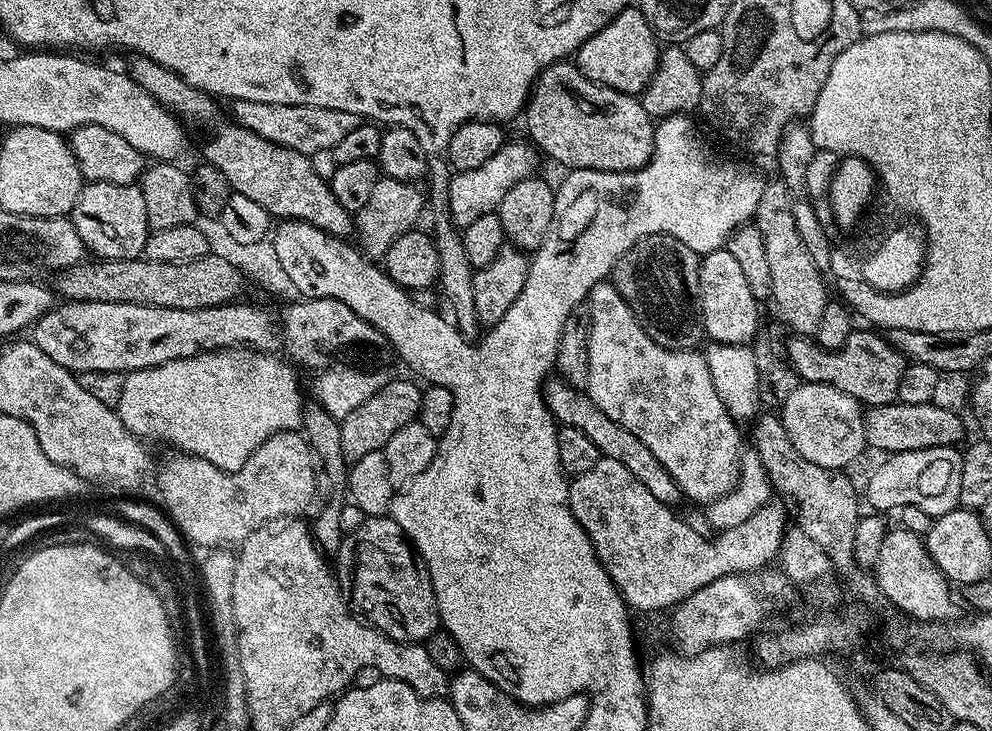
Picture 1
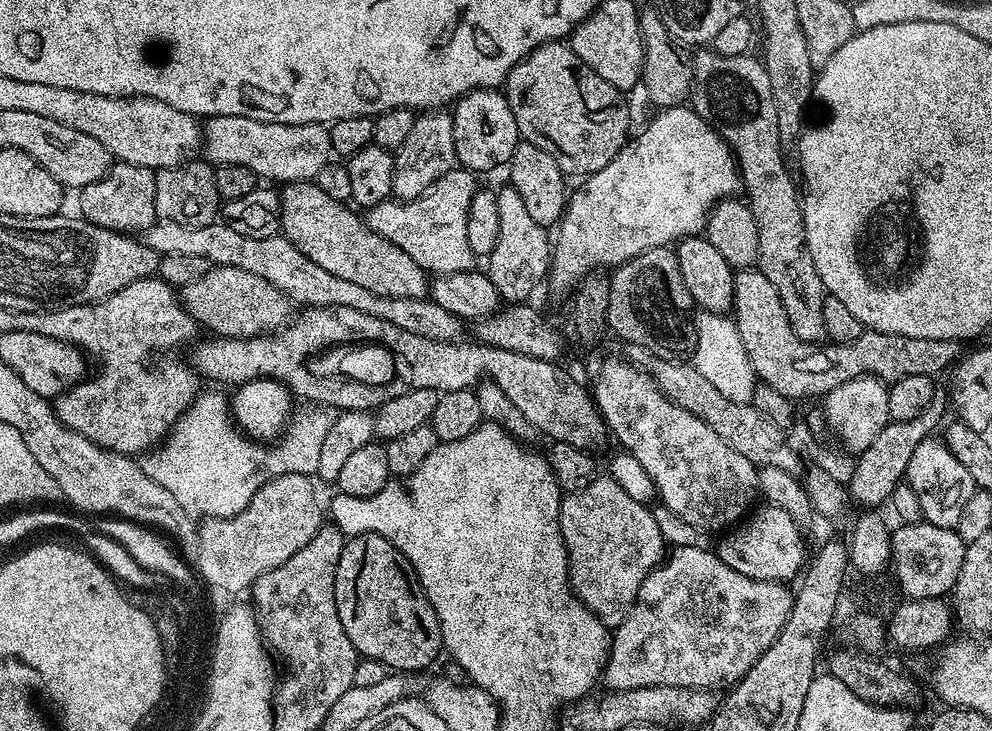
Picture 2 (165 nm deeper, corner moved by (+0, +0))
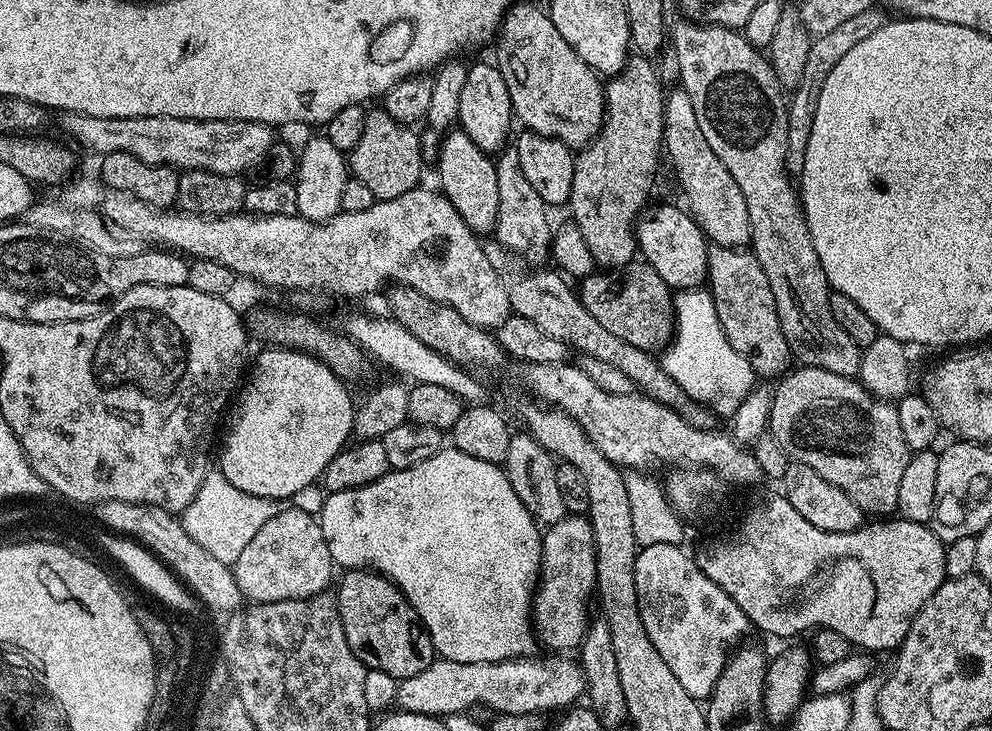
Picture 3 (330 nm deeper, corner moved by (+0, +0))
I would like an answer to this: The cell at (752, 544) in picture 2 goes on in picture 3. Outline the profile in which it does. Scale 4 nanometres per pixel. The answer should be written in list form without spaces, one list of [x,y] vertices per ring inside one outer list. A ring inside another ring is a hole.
[[[776,494],[754,505],[733,536],[706,541],[694,552],[694,559],[702,574],[722,586],[762,631],[772,636],[796,636],[807,628],[829,628],[838,630],[857,649],[877,654],[899,649],[912,620],[944,585],[945,547],[929,525],[899,518],[884,518],[876,525],[868,522],[852,532],[818,530],[814,522],[806,522],[790,506],[784,495]]]

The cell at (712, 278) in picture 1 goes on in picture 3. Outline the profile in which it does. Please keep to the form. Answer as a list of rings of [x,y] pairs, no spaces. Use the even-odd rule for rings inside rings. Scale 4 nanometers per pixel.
[[[652,202],[634,221],[636,247],[643,263],[658,270],[658,278],[662,278],[662,282],[666,282],[666,286],[673,290],[701,287],[708,278],[710,241],[696,225],[692,213],[680,208]]]

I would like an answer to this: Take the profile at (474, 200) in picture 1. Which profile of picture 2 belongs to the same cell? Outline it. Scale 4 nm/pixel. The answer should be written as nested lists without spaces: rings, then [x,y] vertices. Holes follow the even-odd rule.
[[[454,167],[420,197],[413,200],[386,199],[367,209],[366,219],[382,238],[394,242],[398,250],[406,250],[425,273],[450,275],[468,272],[474,268],[474,257],[470,242],[466,242],[466,218],[470,214],[470,202],[478,191],[476,180],[477,173]]]

